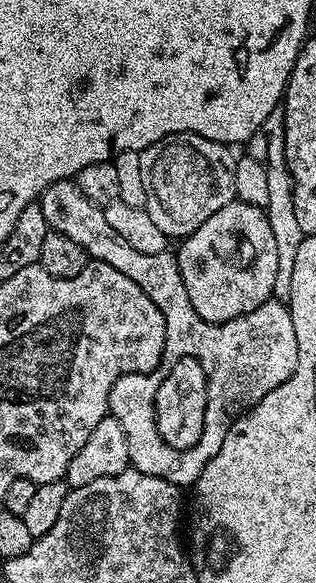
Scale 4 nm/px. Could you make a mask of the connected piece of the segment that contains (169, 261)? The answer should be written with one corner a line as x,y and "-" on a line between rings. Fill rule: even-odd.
78,182
54,183
43,192
41,206
50,230
65,233
77,241
94,262
113,265
113,269
125,273
129,281
137,281
137,285
145,289
149,301
161,309
167,325
167,341
163,359
155,367
157,383
153,381
153,371
148,371
145,383
141,383
139,375
139,389
161,387
161,403
183,403
183,399
189,399
189,387
193,387
193,377
189,377
193,373
191,367
199,365
203,389
213,389
213,401
225,401
221,403
225,405
225,417
229,419
225,425
232,427
236,418
247,414
261,401
261,397
265,397
265,393
273,393
273,389
289,381
297,369
299,350
297,333
293,333
293,321
286,302
272,297
241,317
224,323
210,323
202,319
191,304
178,258
167,251
150,255
133,249
133,245
115,232
109,221
105,221
103,208
93,205
93,201
83,196
-
161,379
167,379
169,387
177,385
179,391
175,393
175,389
163,389

